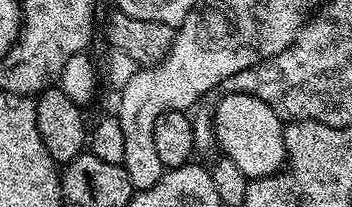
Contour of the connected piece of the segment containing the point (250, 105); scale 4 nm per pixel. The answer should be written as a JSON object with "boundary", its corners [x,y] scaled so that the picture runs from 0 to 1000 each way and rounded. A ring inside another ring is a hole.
{"boundary":[[[662,444],[634,449],[619,517],[602,531],[602,585],[608,599],[608,681],[616,720],[639,763],[659,773],[682,831],[693,831],[702,870],[727,860],[759,860],[767,841],[793,836],[813,792],[813,720],[807,715],[807,589],[750,483],[739,483],[713,454],[670,454]]]}

